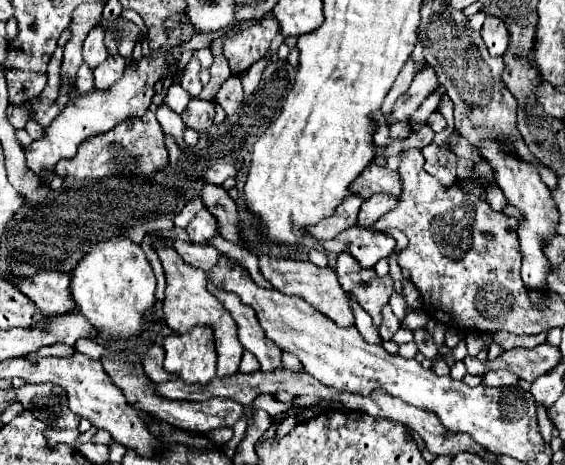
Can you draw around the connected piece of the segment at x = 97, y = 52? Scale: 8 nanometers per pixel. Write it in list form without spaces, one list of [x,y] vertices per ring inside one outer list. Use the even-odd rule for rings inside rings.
[[[94,27],[86,41],[84,41],[84,63],[90,69],[96,69],[100,63],[104,63],[108,57],[108,49],[104,45],[104,31],[100,27]]]

